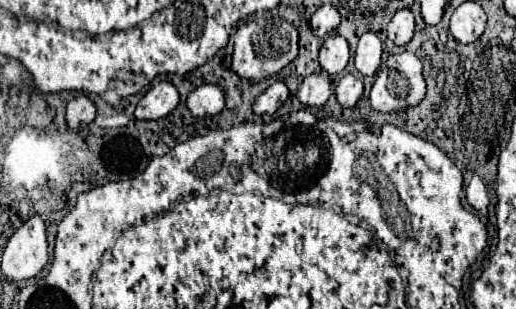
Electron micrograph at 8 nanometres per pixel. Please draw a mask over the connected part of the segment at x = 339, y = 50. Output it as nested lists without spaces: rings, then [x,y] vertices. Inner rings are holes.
[[[330,34],[322,48],[320,48],[320,56],[318,62],[322,66],[324,72],[328,74],[340,74],[350,58],[350,50],[348,50],[348,42],[344,38],[340,38],[338,34]]]

